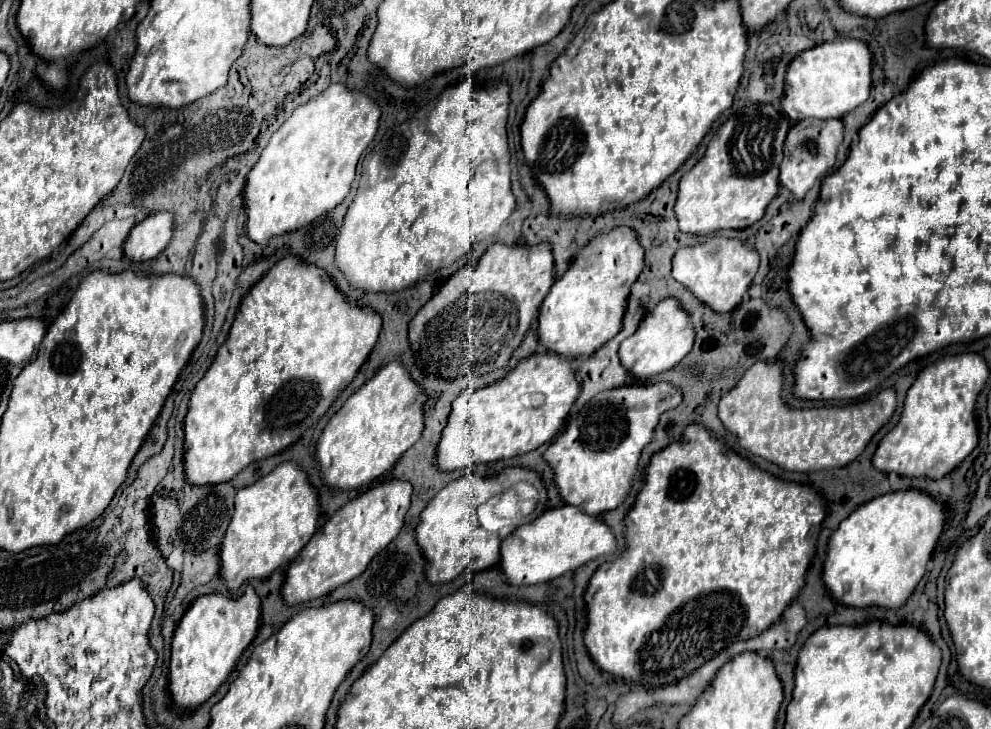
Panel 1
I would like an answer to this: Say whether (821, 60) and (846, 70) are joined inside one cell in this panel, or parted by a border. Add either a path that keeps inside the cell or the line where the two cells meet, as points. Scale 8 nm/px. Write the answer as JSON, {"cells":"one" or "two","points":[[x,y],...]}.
{"cells":"one","points":[[834,71]]}

